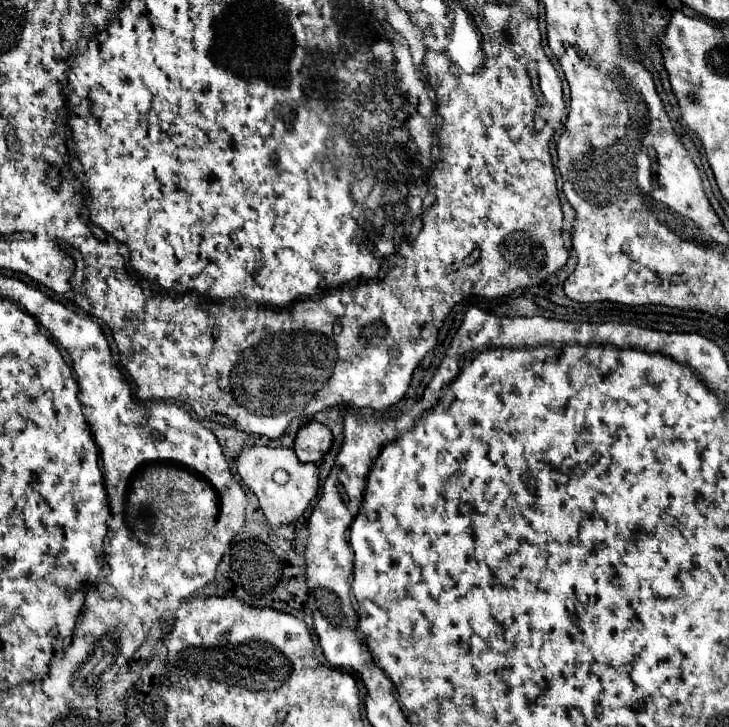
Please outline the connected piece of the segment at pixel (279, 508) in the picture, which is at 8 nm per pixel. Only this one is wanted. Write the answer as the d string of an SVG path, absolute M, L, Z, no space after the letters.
M252 446L246 448L238 460L236 470L240 480L258 496L260 508L270 524L290 524L296 522L308 504L316 498L320 486L320 470L316 464L304 464L296 458L290 448L268 448Z

